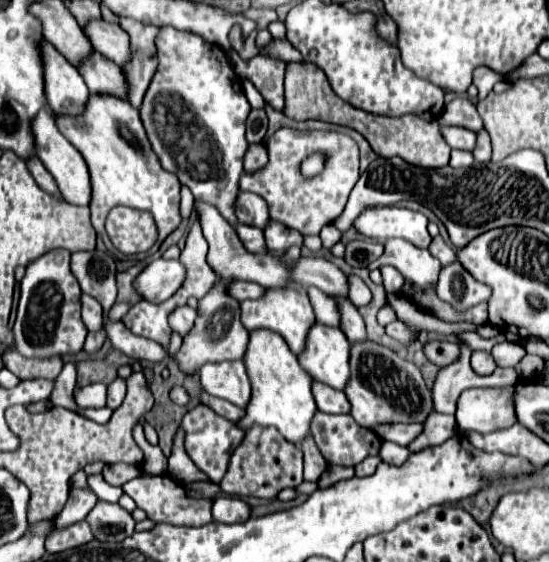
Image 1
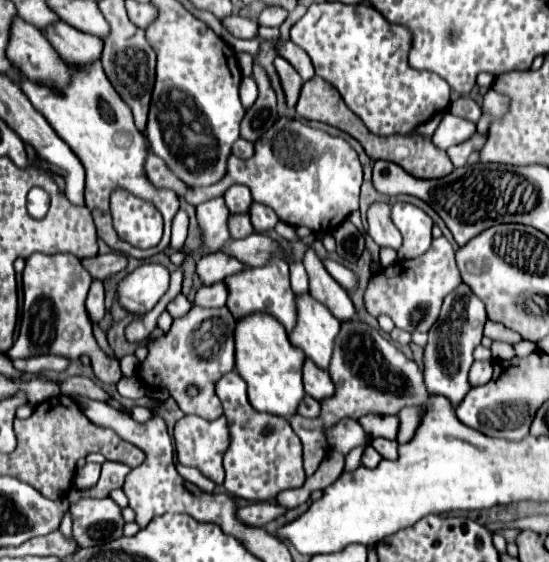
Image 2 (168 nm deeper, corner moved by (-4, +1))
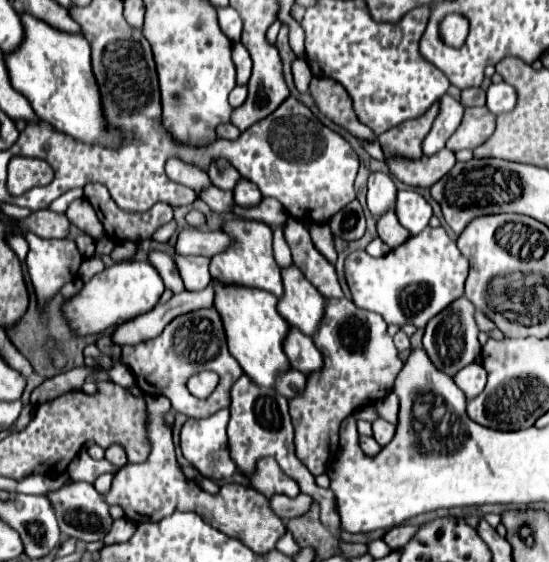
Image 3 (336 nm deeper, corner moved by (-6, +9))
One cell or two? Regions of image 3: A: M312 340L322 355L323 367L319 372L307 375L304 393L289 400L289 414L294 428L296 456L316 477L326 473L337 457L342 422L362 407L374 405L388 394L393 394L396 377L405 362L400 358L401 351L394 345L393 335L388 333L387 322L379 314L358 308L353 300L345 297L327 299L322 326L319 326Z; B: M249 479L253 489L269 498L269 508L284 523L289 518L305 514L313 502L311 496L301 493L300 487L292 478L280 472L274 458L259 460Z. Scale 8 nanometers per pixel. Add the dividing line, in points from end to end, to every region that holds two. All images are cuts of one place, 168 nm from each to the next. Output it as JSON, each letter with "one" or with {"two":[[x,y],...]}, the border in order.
{"A":"one","B":{"two":[[300,493],[295,496],[275,493],[269,499]]}}

